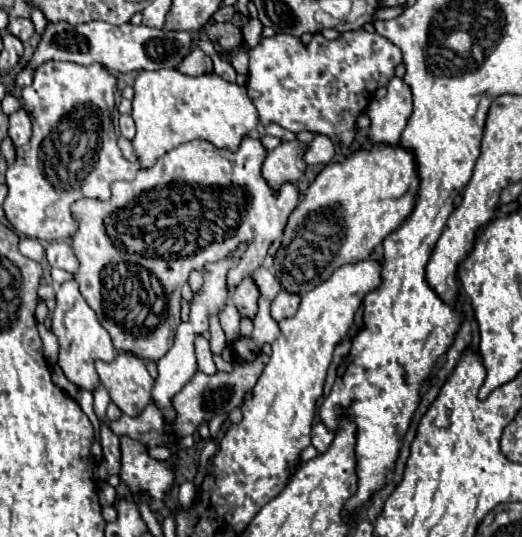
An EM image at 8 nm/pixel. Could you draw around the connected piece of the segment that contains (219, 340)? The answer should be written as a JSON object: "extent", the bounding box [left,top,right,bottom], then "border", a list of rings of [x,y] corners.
{"extent":[210,314,226,356],"border":[[[212,314],[210,316],[210,348],[212,348],[212,354],[216,356],[222,356],[222,350],[226,346],[226,336],[224,336],[224,330],[218,322],[218,316]]]}

